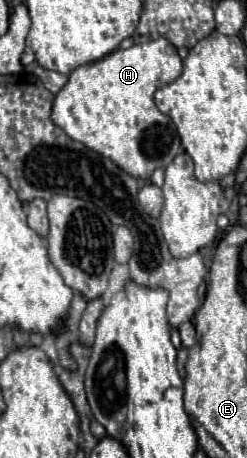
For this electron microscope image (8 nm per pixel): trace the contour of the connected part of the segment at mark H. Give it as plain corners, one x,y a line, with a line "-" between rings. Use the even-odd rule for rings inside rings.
167,38
133,44
127,50
117,48
97,62
77,66
69,74
67,84
55,94
51,118
61,130
65,130
65,134
71,140
77,140
89,146
89,150
111,158
121,170
133,174
135,178
149,178
155,168
165,168
181,150
179,134
173,126
173,120
163,112
159,112
159,108
153,102
155,90
179,78
181,70
183,62
177,54
177,48

